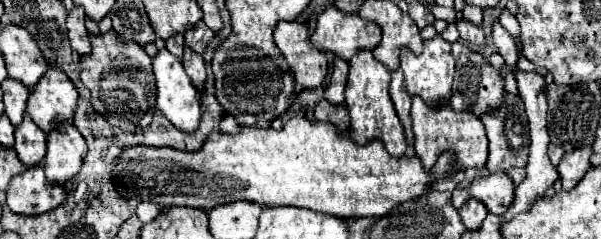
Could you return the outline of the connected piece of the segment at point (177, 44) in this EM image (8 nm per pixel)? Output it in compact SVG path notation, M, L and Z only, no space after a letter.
M178 33L178 35L172 35L168 41L166 41L166 49L176 55L178 59L182 59L182 49L184 49L184 37Z

